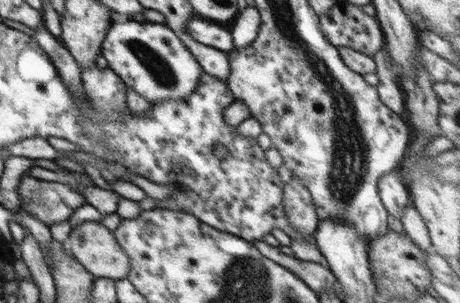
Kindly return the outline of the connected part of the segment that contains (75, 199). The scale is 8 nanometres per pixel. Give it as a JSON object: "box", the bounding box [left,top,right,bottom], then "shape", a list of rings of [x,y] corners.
{"box":[18,174,87,227],"shape":[[[23,174],[18,184],[20,208],[32,212],[48,227],[68,220],[87,201],[85,197],[62,182],[42,181]]]}

